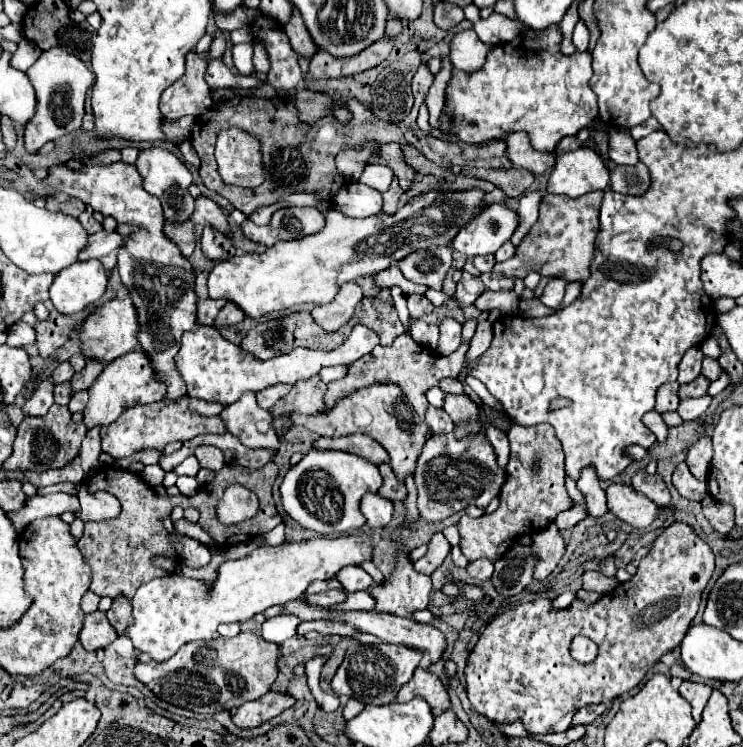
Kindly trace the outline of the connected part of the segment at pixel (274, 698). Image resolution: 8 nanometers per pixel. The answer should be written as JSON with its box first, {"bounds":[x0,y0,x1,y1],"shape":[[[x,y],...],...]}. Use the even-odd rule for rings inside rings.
{"bounds":[232,693,294,729],"shape":[[[266,693],[264,697],[256,699],[256,701],[248,701],[244,703],[234,715],[232,721],[236,723],[236,727],[240,729],[252,729],[252,727],[260,727],[262,723],[270,721],[272,717],[280,715],[284,709],[290,709],[294,705],[294,699],[284,695],[284,693]]]}

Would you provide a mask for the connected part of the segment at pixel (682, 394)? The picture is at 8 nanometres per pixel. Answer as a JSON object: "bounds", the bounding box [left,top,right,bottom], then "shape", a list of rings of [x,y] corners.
{"bounds":[678,375,710,399],"shape":[[[700,375],[696,381],[692,381],[692,383],[688,383],[688,385],[680,385],[680,389],[678,389],[678,397],[680,397],[680,399],[702,397],[702,395],[706,395],[708,385],[710,385],[710,381],[708,381],[706,377]]]}

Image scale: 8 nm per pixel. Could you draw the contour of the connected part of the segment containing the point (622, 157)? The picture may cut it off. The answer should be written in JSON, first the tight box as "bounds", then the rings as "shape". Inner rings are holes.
{"bounds":[608,129,638,165],"shape":[[[608,129],[610,141],[608,141],[608,157],[610,161],[618,165],[636,165],[638,163],[638,153],[636,153],[636,143],[632,141],[628,129]]]}

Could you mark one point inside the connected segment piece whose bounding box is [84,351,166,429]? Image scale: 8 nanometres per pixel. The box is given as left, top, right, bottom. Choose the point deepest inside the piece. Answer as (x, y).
(129, 380)

